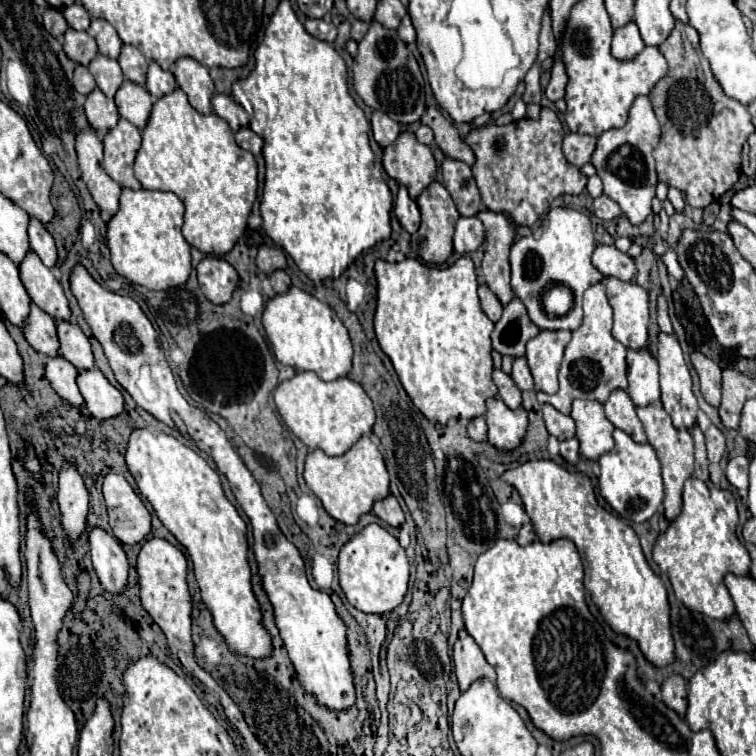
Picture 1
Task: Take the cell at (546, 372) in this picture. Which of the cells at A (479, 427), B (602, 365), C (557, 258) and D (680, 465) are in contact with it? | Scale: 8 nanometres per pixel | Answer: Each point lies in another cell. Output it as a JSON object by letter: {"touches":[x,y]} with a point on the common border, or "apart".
{"A":"apart","B":{"touches":[558,370]},"C":{"touches":[556,329]},"D":"apart"}

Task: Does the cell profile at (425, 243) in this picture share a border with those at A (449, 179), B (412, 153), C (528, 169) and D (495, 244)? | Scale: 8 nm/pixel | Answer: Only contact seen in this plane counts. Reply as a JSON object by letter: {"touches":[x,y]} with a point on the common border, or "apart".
{"A":{"touches":[451,198]},"B":{"touches":[425,188]},"C":"apart","D":"apart"}

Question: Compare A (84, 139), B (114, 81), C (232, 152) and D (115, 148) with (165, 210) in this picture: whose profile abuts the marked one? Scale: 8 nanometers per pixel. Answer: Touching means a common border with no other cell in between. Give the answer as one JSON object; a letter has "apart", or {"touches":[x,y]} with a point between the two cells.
{"A":{"touches":[118,203]},"B":"apart","C":{"touches":[183,207]},"D":{"touches":[131,188]}}

